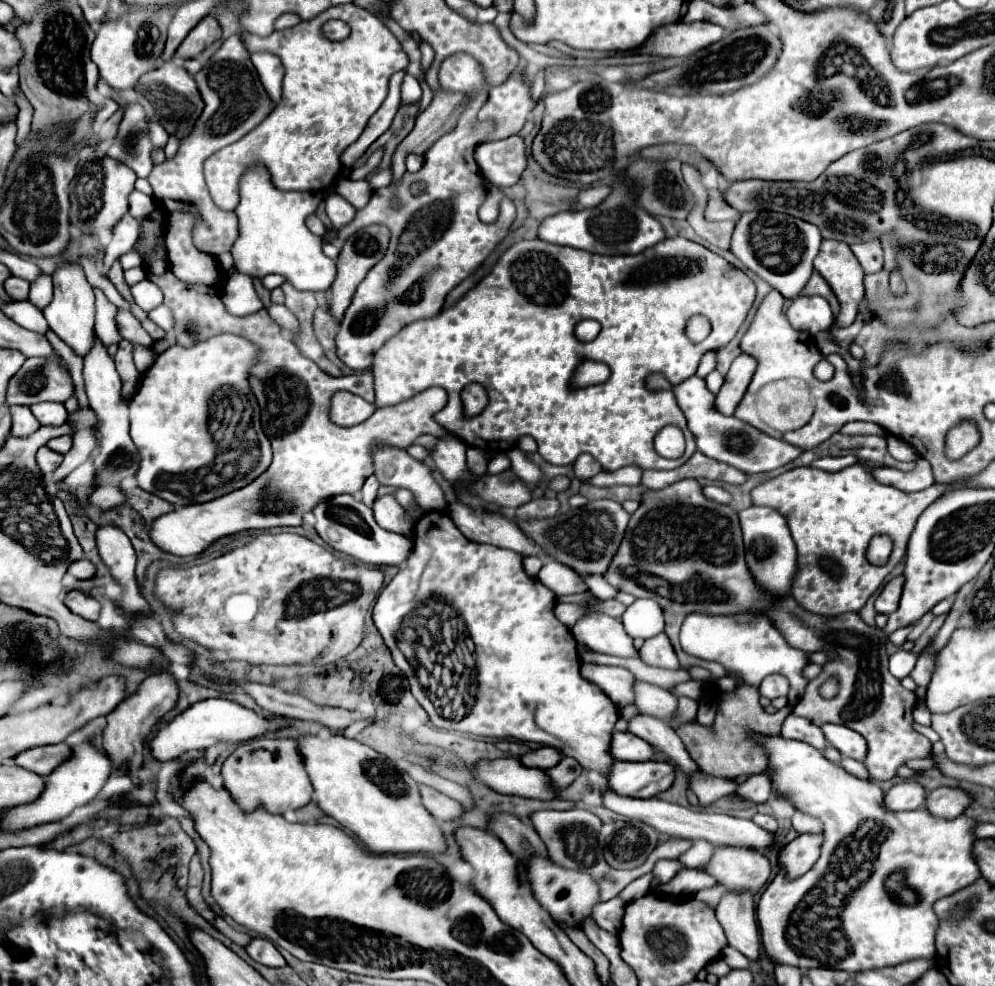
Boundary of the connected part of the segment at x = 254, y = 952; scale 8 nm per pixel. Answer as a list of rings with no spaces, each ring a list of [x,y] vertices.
[[[253,937],[245,951],[249,953],[249,957],[253,957],[257,963],[263,963],[267,967],[283,967],[287,965],[285,959],[281,957],[281,953],[277,951],[277,947],[269,941],[269,939],[263,939],[263,937]]]

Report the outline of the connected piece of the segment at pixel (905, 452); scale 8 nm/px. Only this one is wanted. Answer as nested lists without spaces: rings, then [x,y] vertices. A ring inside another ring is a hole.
[[[887,435],[887,447],[889,447],[889,453],[899,461],[915,461],[917,459],[917,453],[903,439],[899,439],[895,435]]]

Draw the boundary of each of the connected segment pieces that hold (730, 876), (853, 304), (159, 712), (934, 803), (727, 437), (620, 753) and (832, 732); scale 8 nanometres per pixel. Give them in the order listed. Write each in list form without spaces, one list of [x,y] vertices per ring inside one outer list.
[[[721,847],[713,855],[707,873],[713,875],[721,885],[725,885],[727,891],[757,893],[767,883],[771,865],[761,851]]]
[[[823,241],[821,251],[815,257],[815,269],[823,275],[823,279],[835,291],[841,311],[835,319],[837,327],[847,327],[855,321],[859,303],[863,301],[863,269],[859,261],[855,261],[851,249],[843,241]]]
[[[159,671],[155,675],[149,675],[133,695],[129,695],[115,711],[107,715],[107,727],[103,729],[103,751],[113,759],[115,765],[127,761],[131,771],[129,777],[131,781],[141,781],[137,771],[143,763],[143,747],[145,739],[149,737],[153,725],[157,725],[177,703],[179,699],[179,685],[173,673],[169,671]]]
[[[941,787],[929,793],[925,807],[943,819],[953,819],[961,815],[971,805],[971,801],[973,795],[961,787]]]
[[[693,375],[675,389],[675,397],[679,407],[683,409],[687,417],[687,425],[691,433],[695,435],[697,449],[721,463],[735,465],[737,469],[743,469],[743,473],[763,473],[763,471],[773,471],[777,467],[783,467],[785,461],[795,461],[803,451],[797,445],[791,445],[781,439],[773,439],[767,433],[755,429],[753,425],[737,419],[737,417],[725,417],[715,409],[715,395],[707,389],[705,379]]]
[[[625,731],[625,733],[613,733],[611,753],[617,761],[649,761],[653,759],[655,749],[647,741]]]
[[[825,723],[821,727],[825,739],[831,743],[831,747],[835,747],[843,757],[851,757],[857,761],[863,761],[863,757],[867,755],[867,745],[863,741],[863,737],[859,737],[853,729],[847,729],[843,725],[835,725],[835,723]]]

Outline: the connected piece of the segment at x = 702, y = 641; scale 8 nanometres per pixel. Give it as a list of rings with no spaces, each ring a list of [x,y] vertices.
[[[747,611],[737,615],[703,615],[703,613],[691,613],[685,617],[681,625],[681,649],[687,655],[705,659],[705,661],[717,661],[725,669],[737,671],[743,677],[743,683],[759,685],[763,677],[771,673],[781,673],[789,679],[791,691],[789,691],[789,703],[795,705],[795,701],[803,695],[807,679],[801,675],[803,667],[807,665],[807,653],[791,647],[781,631],[771,623],[771,617],[767,617],[761,611]]]

